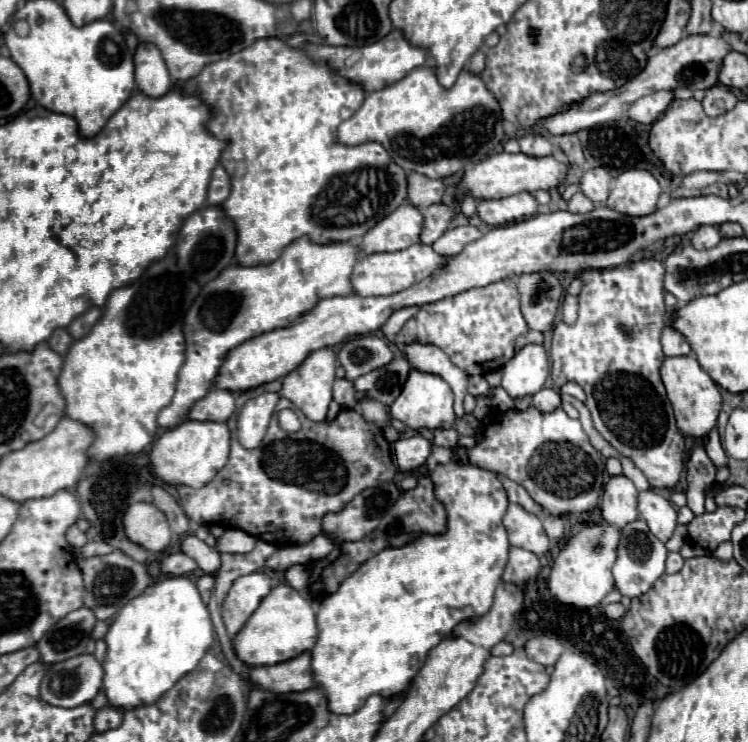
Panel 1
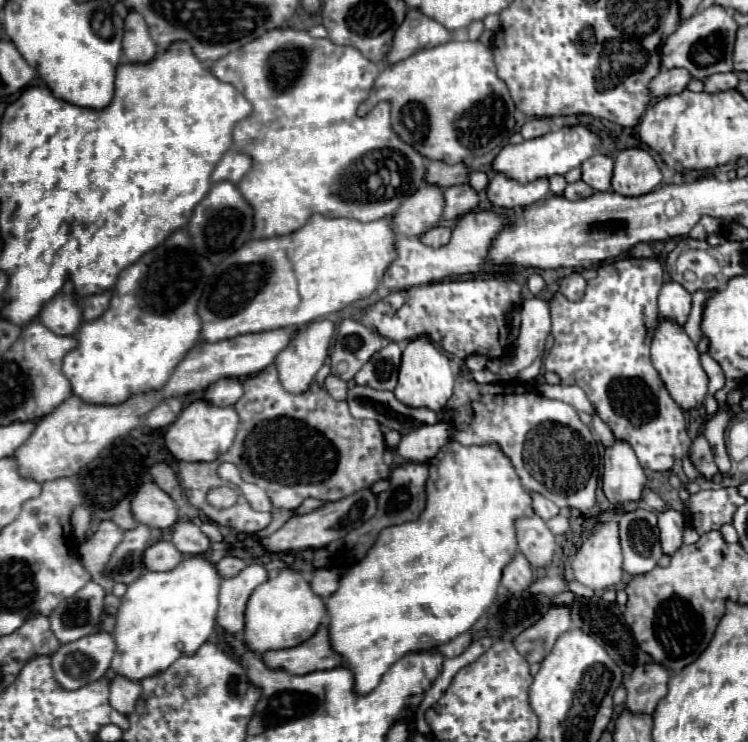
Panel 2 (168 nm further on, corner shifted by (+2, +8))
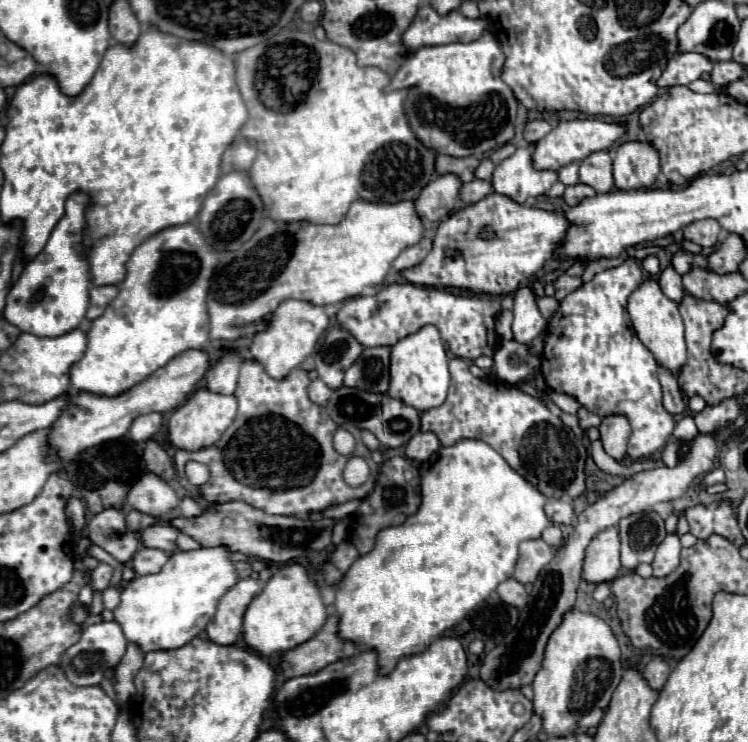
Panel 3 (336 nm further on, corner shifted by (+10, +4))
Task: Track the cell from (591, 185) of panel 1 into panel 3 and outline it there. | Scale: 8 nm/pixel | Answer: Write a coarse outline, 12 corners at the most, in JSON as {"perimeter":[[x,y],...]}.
{"perimeter":[[595,151],[581,161],[579,181],[597,193],[613,189],[611,155]]}

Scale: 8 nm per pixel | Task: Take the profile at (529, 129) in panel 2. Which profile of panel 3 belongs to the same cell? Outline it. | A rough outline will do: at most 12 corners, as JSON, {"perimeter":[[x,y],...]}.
{"perimeter":[[545,119],[529,121],[525,141],[539,141],[551,131]]}

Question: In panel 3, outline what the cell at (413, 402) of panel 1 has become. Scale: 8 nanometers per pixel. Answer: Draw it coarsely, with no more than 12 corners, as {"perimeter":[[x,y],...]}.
{"perimeter":[[435,325],[391,347],[389,395],[417,411],[451,385]]}

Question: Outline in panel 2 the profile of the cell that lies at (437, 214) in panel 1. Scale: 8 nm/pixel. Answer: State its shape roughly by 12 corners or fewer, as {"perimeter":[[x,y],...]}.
{"perimeter":[[469,185],[443,191],[441,219],[471,213],[479,197]]}

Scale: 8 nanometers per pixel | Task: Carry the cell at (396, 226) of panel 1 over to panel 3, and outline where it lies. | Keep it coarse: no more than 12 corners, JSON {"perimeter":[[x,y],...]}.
{"perimeter":[[437,175],[415,199],[425,221],[439,221],[459,201],[463,181]]}

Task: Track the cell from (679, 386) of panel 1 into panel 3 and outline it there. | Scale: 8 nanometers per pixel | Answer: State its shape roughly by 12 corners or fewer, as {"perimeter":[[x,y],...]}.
{"perimeter":[[651,277],[629,295],[631,323],[659,365],[685,361],[683,319]]}

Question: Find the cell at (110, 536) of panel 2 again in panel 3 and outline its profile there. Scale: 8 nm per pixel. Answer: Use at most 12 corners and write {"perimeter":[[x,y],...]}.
{"perimeter":[[125,507],[97,513],[89,539],[117,561],[129,561],[139,537],[125,527]]}

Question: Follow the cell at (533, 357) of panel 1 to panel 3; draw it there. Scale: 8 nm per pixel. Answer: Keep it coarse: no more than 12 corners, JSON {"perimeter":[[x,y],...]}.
{"perimeter":[[527,285],[513,295],[513,335],[531,343],[547,327]]}

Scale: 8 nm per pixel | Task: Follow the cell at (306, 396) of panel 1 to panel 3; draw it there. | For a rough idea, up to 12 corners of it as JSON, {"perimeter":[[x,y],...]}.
{"perimeter":[[281,301],[249,351],[287,377],[328,328],[329,305]]}

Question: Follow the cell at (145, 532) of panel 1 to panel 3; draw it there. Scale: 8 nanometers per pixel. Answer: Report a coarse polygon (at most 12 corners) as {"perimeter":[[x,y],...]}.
{"perimeter":[[145,473],[129,489],[131,509],[161,517],[179,507],[163,477]]}

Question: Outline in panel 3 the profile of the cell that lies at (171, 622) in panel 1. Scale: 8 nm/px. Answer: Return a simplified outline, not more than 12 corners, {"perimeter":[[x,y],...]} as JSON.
{"perimeter":[[227,545],[131,579],[115,621],[141,649],[203,633],[239,581]]}

